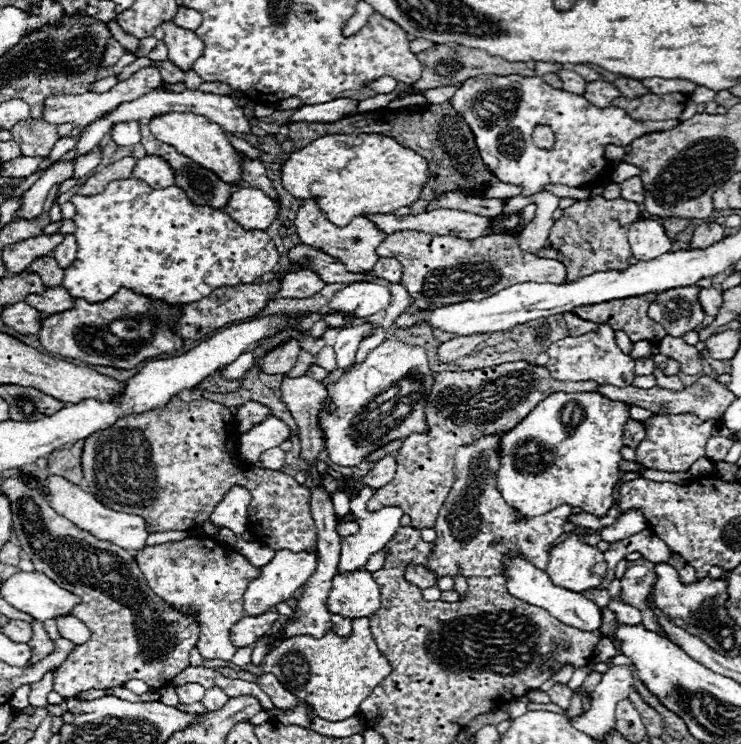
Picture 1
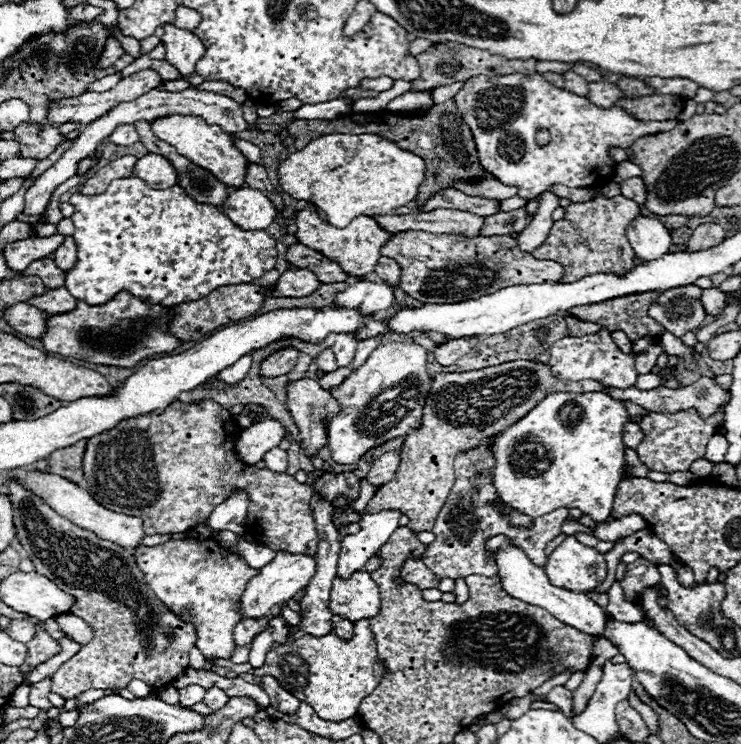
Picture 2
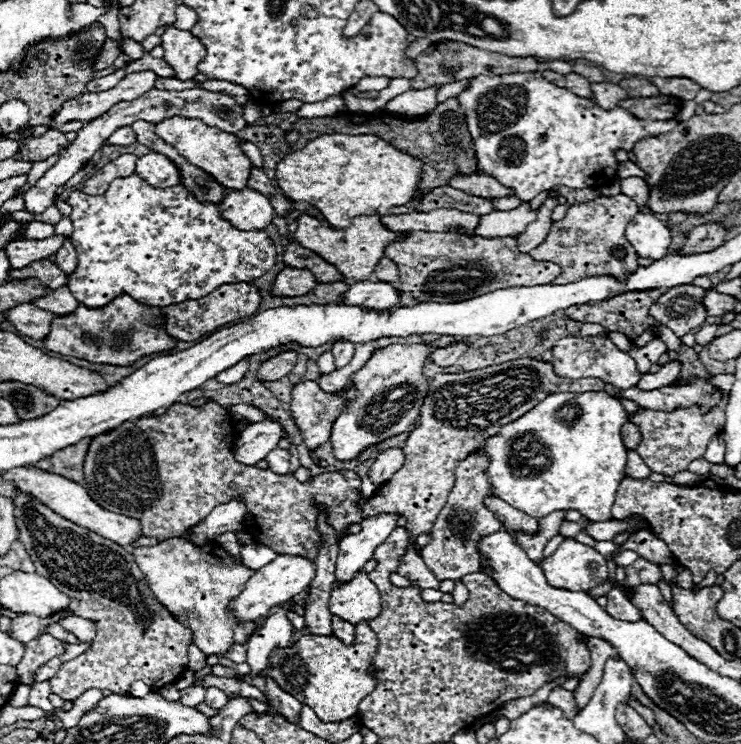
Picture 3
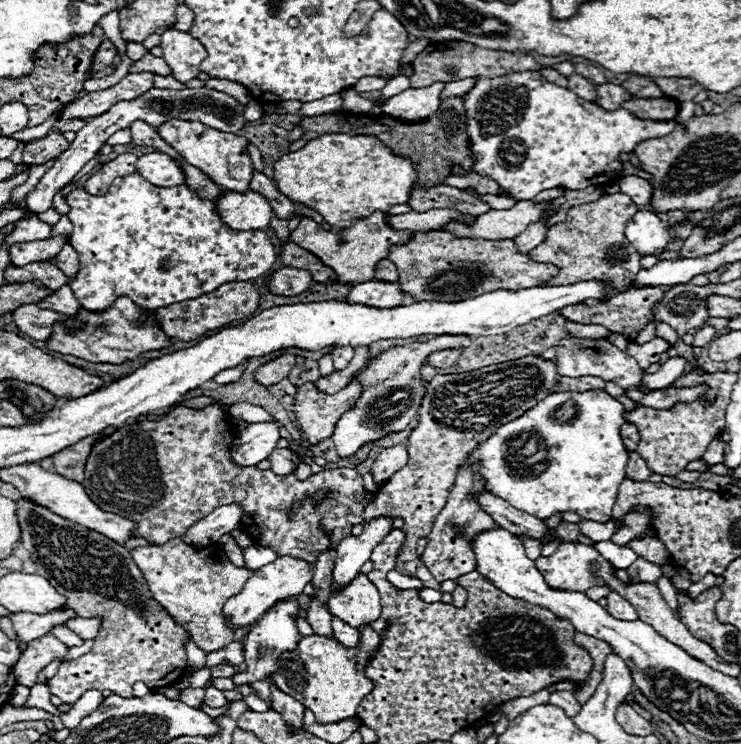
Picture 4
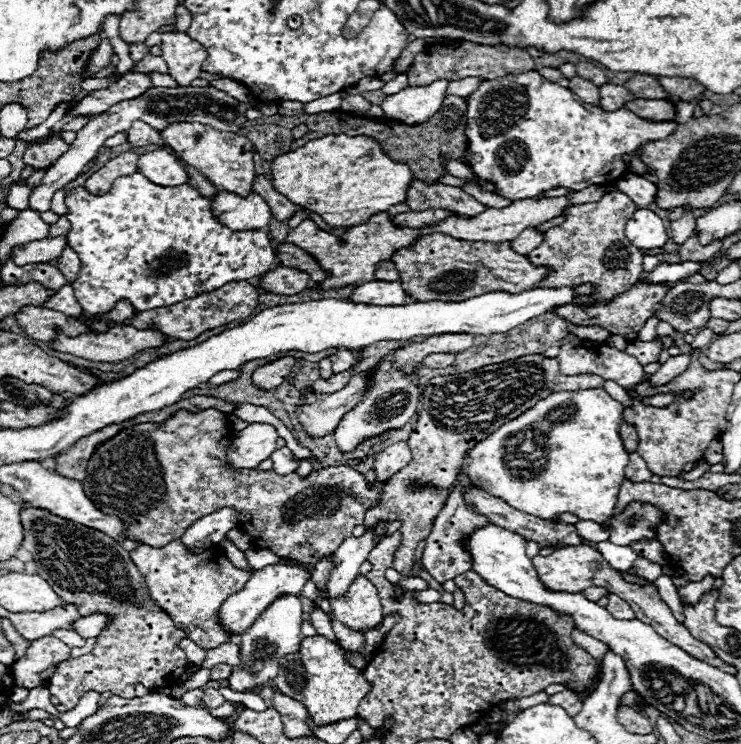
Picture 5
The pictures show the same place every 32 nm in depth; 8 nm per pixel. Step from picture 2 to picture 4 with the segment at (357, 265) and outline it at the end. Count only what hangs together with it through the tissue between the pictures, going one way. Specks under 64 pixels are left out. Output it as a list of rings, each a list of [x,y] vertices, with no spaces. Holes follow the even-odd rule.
[[[374,212],[372,216],[368,216],[364,220],[358,220],[354,226],[342,230],[340,234],[322,230],[312,218],[302,218],[298,228],[292,230],[290,236],[288,236],[288,242],[294,242],[294,244],[302,246],[304,250],[312,252],[314,256],[318,256],[322,260],[324,266],[328,266],[336,272],[336,280],[328,280],[328,282],[324,282],[324,286],[330,286],[330,284],[360,284],[360,282],[372,280],[376,264],[380,260],[388,258],[388,252],[390,252],[392,244],[406,244],[408,240],[412,240],[412,230],[390,228],[384,212]]]

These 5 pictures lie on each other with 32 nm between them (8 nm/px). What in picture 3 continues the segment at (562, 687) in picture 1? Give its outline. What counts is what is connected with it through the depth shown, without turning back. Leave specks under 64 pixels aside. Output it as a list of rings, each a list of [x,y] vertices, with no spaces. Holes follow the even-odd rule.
[[[554,688],[554,690],[550,692],[548,704],[558,706],[558,708],[564,708],[564,714],[566,714],[568,718],[576,716],[576,712],[578,712],[578,706],[576,706],[576,700],[574,700],[574,694],[568,692],[568,690],[564,690],[564,688]]]

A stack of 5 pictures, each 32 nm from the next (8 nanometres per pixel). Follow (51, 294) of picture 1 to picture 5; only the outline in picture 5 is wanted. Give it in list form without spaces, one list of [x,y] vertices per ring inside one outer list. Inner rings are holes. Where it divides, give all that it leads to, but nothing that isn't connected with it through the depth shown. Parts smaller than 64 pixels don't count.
[[[66,284],[64,288],[60,288],[46,304],[42,304],[44,308],[56,308],[58,312],[64,312],[66,316],[84,316],[84,310],[82,310],[82,306],[78,304],[78,300],[76,300],[76,296],[74,296],[74,290],[72,290],[72,286],[70,284]]]

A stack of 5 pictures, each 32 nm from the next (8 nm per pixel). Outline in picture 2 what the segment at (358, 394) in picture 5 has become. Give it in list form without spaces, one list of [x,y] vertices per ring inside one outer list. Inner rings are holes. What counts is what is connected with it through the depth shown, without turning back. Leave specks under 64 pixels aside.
[[[302,378],[288,384],[288,410],[300,430],[302,448],[314,456],[328,442],[328,422],[338,414],[340,404],[316,380]]]

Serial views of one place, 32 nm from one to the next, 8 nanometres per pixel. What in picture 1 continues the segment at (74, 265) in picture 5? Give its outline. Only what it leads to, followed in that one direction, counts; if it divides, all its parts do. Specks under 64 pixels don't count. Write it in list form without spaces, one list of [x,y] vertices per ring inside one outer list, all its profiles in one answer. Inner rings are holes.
[[[66,234],[62,244],[54,250],[54,260],[60,264],[60,268],[70,268],[76,260],[76,238],[72,234]]]

